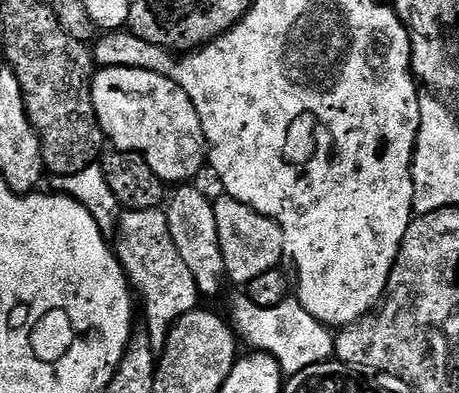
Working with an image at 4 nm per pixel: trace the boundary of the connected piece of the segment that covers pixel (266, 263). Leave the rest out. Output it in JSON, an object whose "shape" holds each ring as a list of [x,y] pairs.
{"shape":[[[227,195],[214,201],[214,220],[218,223],[218,243],[222,247],[224,271],[229,282],[247,287],[250,279],[277,268],[284,260],[282,227],[274,219],[238,203]]]}

